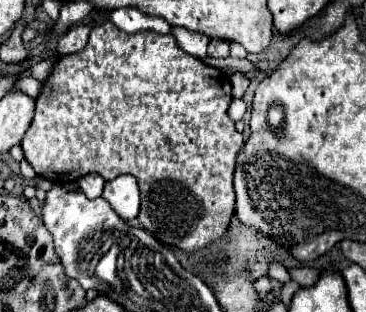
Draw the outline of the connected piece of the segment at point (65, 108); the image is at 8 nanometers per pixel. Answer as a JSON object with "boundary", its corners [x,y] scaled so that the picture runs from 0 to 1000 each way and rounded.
{"boundary":[[[287,64],[249,96],[243,135],[221,167],[156,186],[128,263],[117,263],[117,282],[112,282],[101,321],[96,321],[101,327],[96,378],[90,378],[85,410],[63,436],[57,474],[68,487],[74,519],[90,532],[90,545],[107,564],[117,564],[128,577],[145,577],[145,583],[205,583],[243,551],[265,551],[287,577],[309,577],[325,558],[369,564],[374,590],[380,590],[380,609],[385,609],[385,679],[374,692],[380,718],[396,737],[407,737],[418,756],[429,756],[445,782],[495,795],[505,808],[527,808],[527,801],[549,801],[549,795],[571,788],[587,769],[604,769],[604,756],[620,744],[631,692],[642,686],[637,532],[642,532],[642,500],[648,500],[653,474],[664,468],[664,429],[642,410],[642,391],[620,365],[620,346],[626,346],[631,321],[637,321],[637,308],[631,308],[626,244],[609,224],[566,212],[560,199],[549,199],[549,192],[516,179],[511,167],[500,167],[484,147],[484,128],[467,103],[462,109],[429,109],[429,103],[396,96],[396,103],[347,109],[347,103],[314,90],[314,77],[303,64]]]}

